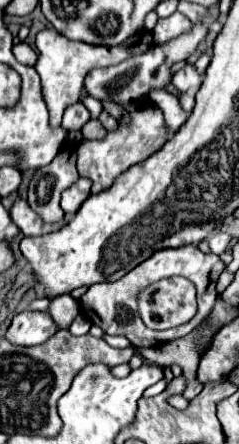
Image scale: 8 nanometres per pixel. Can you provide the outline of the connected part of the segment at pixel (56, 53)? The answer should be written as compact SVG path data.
M43 29L43 31L37 33L37 43L35 45L37 45L37 51L39 51L39 59L35 63L35 69L41 77L43 99L45 99L47 109L49 109L49 125L55 129L55 127L61 125L63 111L69 105L79 101L79 95L81 95L81 89L83 89L83 79L91 69L111 67L111 65L117 65L117 63L125 61L131 55L147 51L149 45L153 45L153 37L145 35L145 45L135 43L135 45L117 45L117 47L95 47L95 45L87 45L87 43L81 43L81 41L71 41L63 35L59 35L55 29Z

